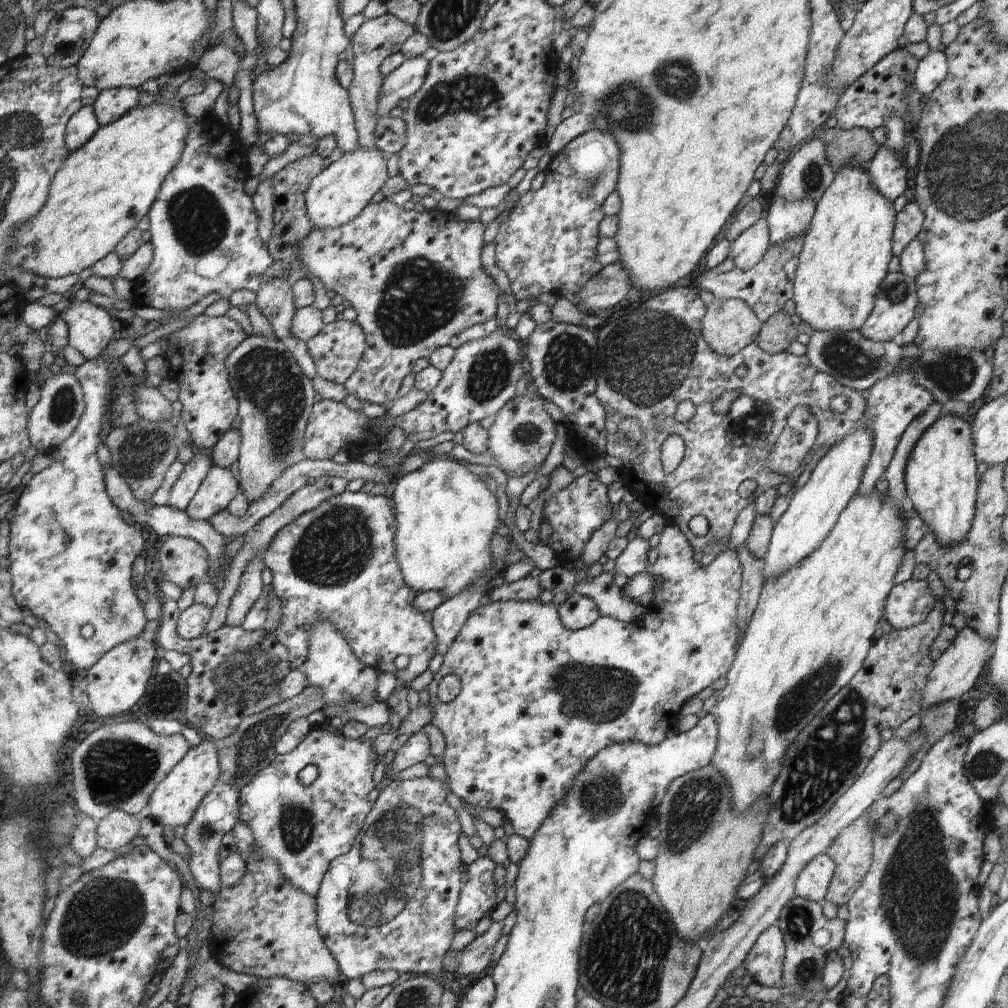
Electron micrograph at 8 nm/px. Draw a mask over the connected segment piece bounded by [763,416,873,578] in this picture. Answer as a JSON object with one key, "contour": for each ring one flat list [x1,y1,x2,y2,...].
{"contour":[[863,416,855,430,841,438,835,446,827,450,827,454,815,464,809,480,791,496,791,502,785,510,785,514,775,522,771,542,767,546,765,554,765,578,783,574,793,564,799,564,805,556,809,556,821,540,829,534,829,530,835,526,841,510,849,504,849,500,857,494,861,476,865,472,865,466,869,464,873,452,873,436,869,428,867,416]]}

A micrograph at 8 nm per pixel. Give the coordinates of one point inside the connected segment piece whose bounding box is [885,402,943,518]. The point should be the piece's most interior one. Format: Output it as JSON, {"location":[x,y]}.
{"location":[894,472]}

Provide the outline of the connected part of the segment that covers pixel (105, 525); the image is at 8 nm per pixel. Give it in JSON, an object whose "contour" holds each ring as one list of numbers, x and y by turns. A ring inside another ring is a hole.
{"contour":[[87,360,83,366,77,368,75,376,83,384,87,412,77,432,69,440,65,440,63,446,51,452,55,462,41,474,35,474,33,480,23,488,15,506,15,516,11,520,13,596,27,610,29,616,47,622,47,626,61,640,61,646,65,646,67,660,71,660,75,668,87,668,87,672,119,644,129,642,137,636,147,636,143,632,147,626,143,604,133,588,133,562,145,554,147,540,143,540,141,530,129,526,121,518,123,510,109,496,109,488,105,482,107,474,97,456,97,448,101,444,101,424,103,418,109,416,105,406,111,406,113,394,119,386,119,382,111,384,113,366,115,362],[85,624,91,624,95,628,93,638,81,636,81,626]]}

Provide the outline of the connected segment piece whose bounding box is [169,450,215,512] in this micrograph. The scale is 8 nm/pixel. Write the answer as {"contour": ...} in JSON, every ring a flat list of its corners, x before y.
{"contour":[[199,452,191,458,189,464,185,464,185,472,181,474,179,482,175,484,173,492,171,492,171,502,169,506,179,508,179,510,187,510,191,506,191,500,197,496,199,488,203,486,205,478,209,476,209,472,215,468,215,460,211,456,211,452]]}

